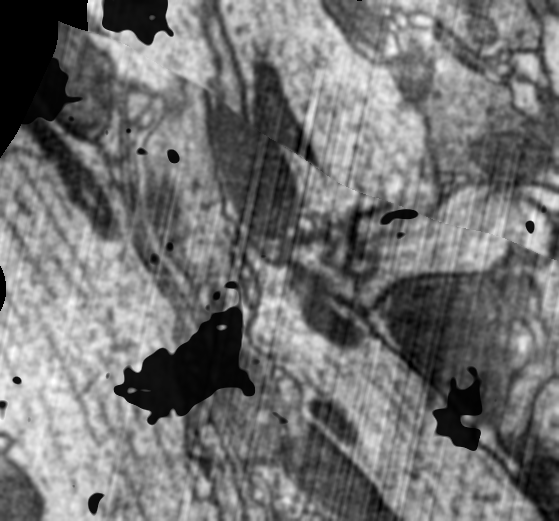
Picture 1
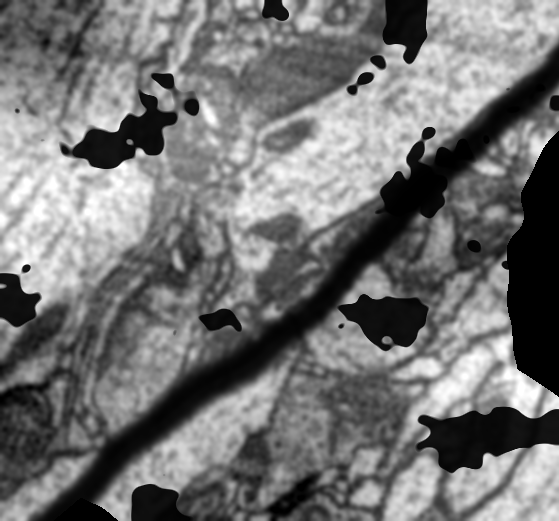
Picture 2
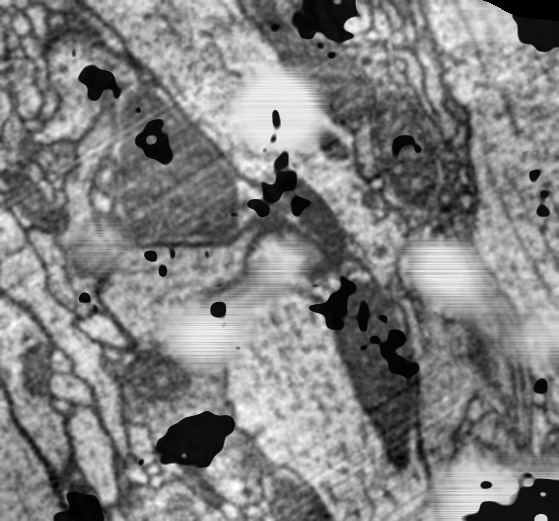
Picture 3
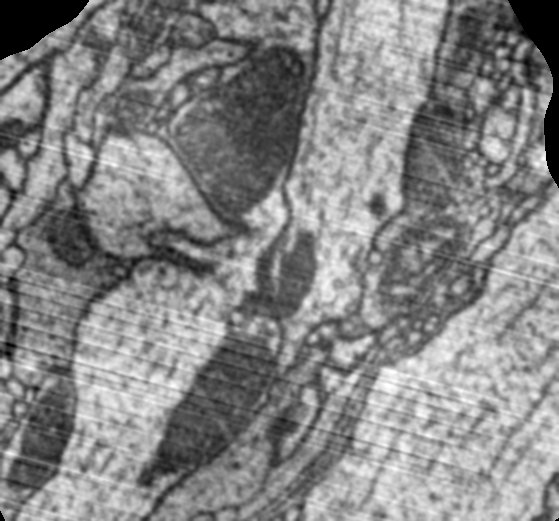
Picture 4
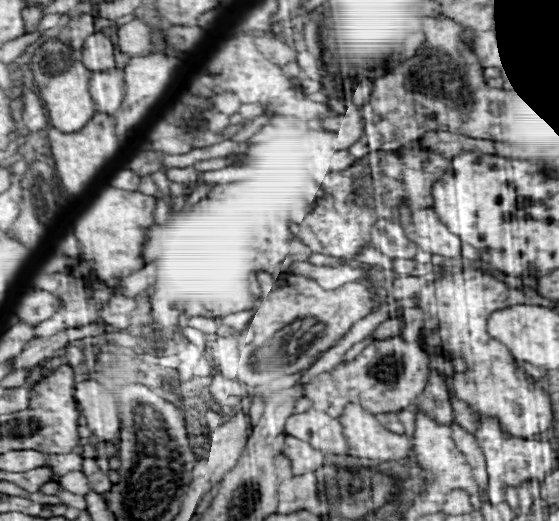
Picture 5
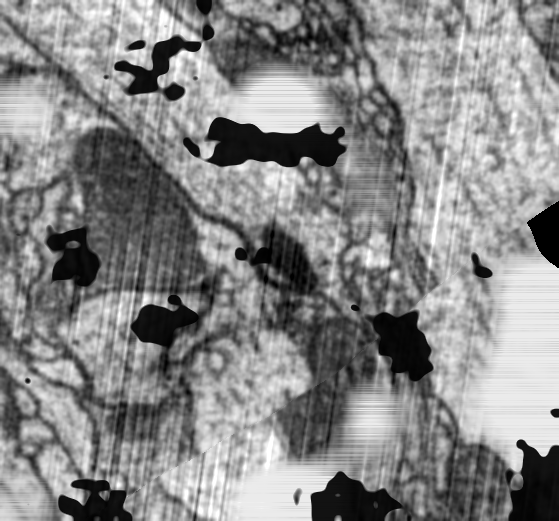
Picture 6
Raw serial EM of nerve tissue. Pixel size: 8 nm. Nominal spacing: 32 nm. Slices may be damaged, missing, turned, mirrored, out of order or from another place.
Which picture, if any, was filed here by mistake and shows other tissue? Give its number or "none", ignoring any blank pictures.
5

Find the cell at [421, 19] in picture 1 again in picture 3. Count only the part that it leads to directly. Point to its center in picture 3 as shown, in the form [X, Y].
[231, 512]

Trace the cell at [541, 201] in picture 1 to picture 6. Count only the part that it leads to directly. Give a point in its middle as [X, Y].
[64, 371]

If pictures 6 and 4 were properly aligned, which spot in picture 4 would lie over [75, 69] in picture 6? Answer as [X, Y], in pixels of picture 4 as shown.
[336, 0]

